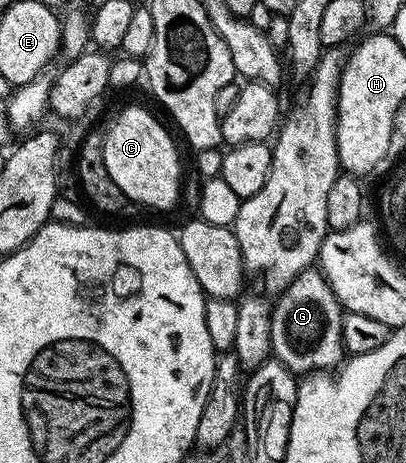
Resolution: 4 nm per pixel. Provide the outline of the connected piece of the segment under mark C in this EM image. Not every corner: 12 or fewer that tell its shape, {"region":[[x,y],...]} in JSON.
{"region":[[130,105],[105,134],[127,202],[172,208],[182,165],[169,131]]}

